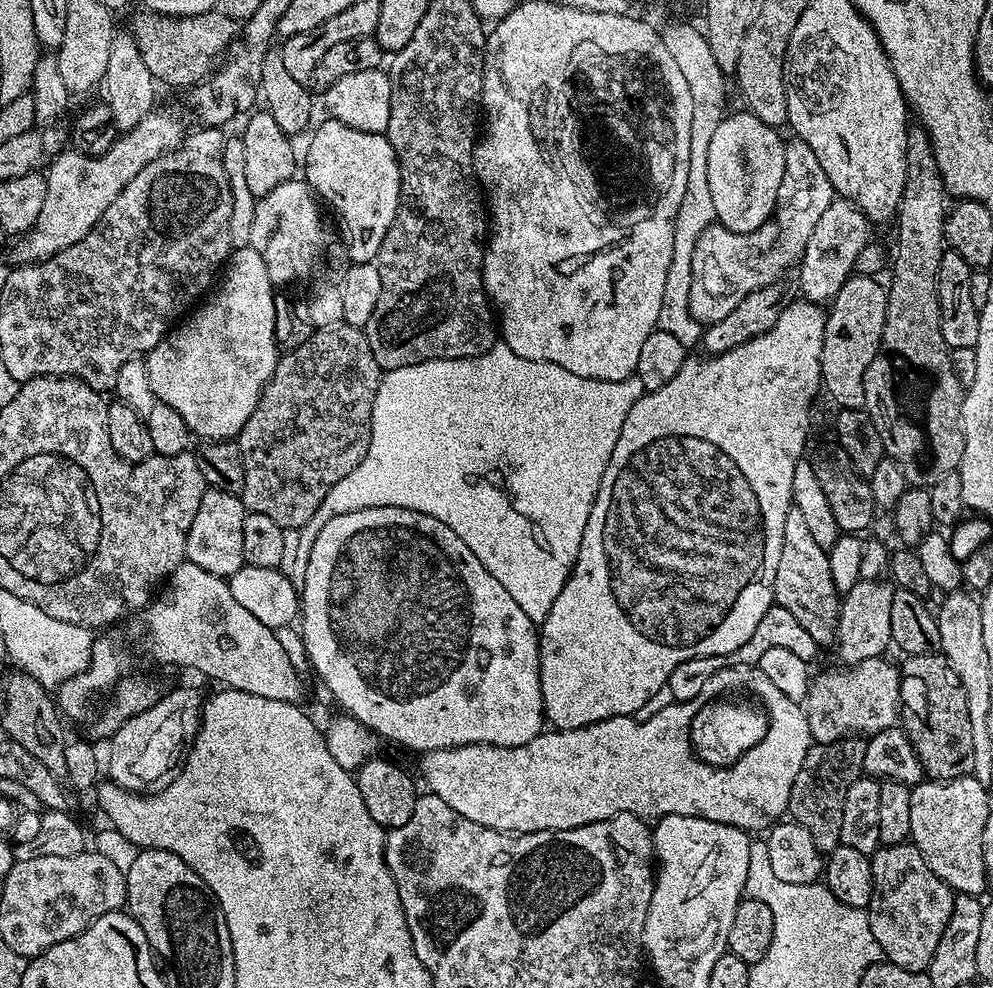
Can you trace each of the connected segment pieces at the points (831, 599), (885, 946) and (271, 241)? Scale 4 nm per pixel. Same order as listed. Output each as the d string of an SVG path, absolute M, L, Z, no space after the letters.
M791 508L786 514L786 530L782 530L782 558L778 558L772 594L774 603L782 606L782 610L790 610L818 646L831 645L835 641L842 599L831 577L828 555L818 542L814 542L804 515Z
M911 842L885 844L877 848L870 859L874 894L866 911L874 942L878 942L887 963L902 966L902 970L927 972L942 939L942 930L946 930L946 922L950 922L952 889L926 866L926 858L922 858Z
M293 178L274 186L270 194L259 197L250 213L251 248L262 254L266 274L273 285L292 284L304 280L320 264L320 243L324 232L320 229L320 212L316 209L317 197L303 178Z

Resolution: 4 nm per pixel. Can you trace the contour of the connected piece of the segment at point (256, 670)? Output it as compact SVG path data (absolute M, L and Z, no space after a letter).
M182 563L172 571L143 616L148 648L158 663L193 668L217 680L220 683L217 685L258 694L258 698L301 703L304 684L296 673L291 654L272 633L270 625L263 624L257 613L244 609L234 599L225 577L210 574L210 570L202 570L202 566Z

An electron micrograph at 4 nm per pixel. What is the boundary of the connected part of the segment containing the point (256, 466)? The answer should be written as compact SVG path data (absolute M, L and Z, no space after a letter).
M343 322L332 324L328 328L316 328L312 336L306 338L306 342L302 342L302 346L287 349L277 359L276 369L273 370L272 377L258 398L258 406L254 406L254 414L250 414L250 418L246 418L246 426L242 426L238 437L242 454L242 470L244 471L242 499L248 512L267 514L273 522L278 522L278 526L283 528L299 529L323 509L326 494L330 494L334 485L342 482L342 478L346 478L346 474L350 474L350 470L354 470L354 466L358 466L362 462L362 458L366 458L366 450L370 446L372 437L372 407L381 375L382 369L378 366L378 362L374 362L374 354L370 351L370 342L366 342L363 327L355 328L354 325Z

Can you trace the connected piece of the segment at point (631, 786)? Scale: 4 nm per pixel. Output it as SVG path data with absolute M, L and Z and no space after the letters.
M732 664L723 668L718 673L718 684L724 688L740 688L743 684L752 684L752 692L756 696L761 696L762 708L768 716L768 729L765 737L752 749L747 750L740 758L728 767L716 767L702 761L692 749L692 742L689 736L689 728L692 722L694 708L688 702L675 702L670 706L666 706L664 710L659 710L652 718L646 721L637 721L631 716L615 716L609 720L603 720L597 724L587 724L581 728L571 728L570 730L554 730L549 734L541 734L535 736L530 744L522 746L514 746L513 748L504 749L502 746L494 746L493 744L467 744L466 746L458 746L451 750L434 750L433 752L425 752L419 757L420 772L424 775L424 784L429 793L438 798L442 798L446 802L446 806L450 806L454 810L458 810L458 814L462 814L462 818L470 818L470 822L478 822L485 824L490 830L498 830L499 832L541 832L542 830L570 830L577 828L583 824L590 822L598 822L605 820L611 816L616 816L619 812L629 812L641 818L659 818L669 816L670 814L678 814L679 816L697 816L698 818L706 818L710 822L718 822L726 826L734 826L742 829L743 832L755 834L756 831L767 830L777 823L787 813L788 803L790 802L790 790L794 786L794 778L802 769L802 764L806 759L806 754L814 744L812 735L810 734L810 722L808 721L808 713L797 701L786 698L786 694L782 694L782 690L777 690L774 682L766 674L762 674L762 670L758 666L745 666L743 664Z

